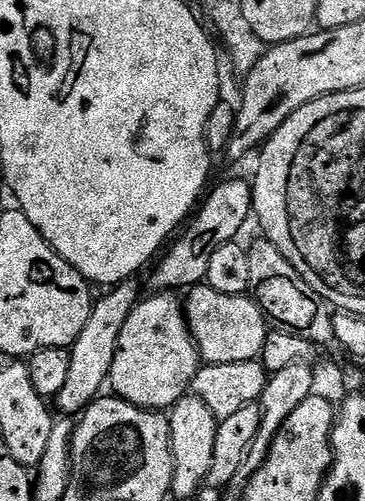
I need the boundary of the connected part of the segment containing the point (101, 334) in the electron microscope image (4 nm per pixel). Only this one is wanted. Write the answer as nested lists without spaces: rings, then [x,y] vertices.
[[[130,278],[121,281],[120,284],[112,285],[107,296],[102,301],[94,303],[87,318],[87,326],[83,326],[83,334],[79,334],[79,338],[71,345],[71,370],[67,370],[67,382],[55,398],[55,408],[56,404],[58,408],[56,411],[62,417],[80,417],[81,413],[102,395],[109,379],[111,362],[117,353],[123,322],[127,322],[131,310],[135,310],[135,306],[143,296],[143,291],[141,292],[137,282],[136,279]]]

